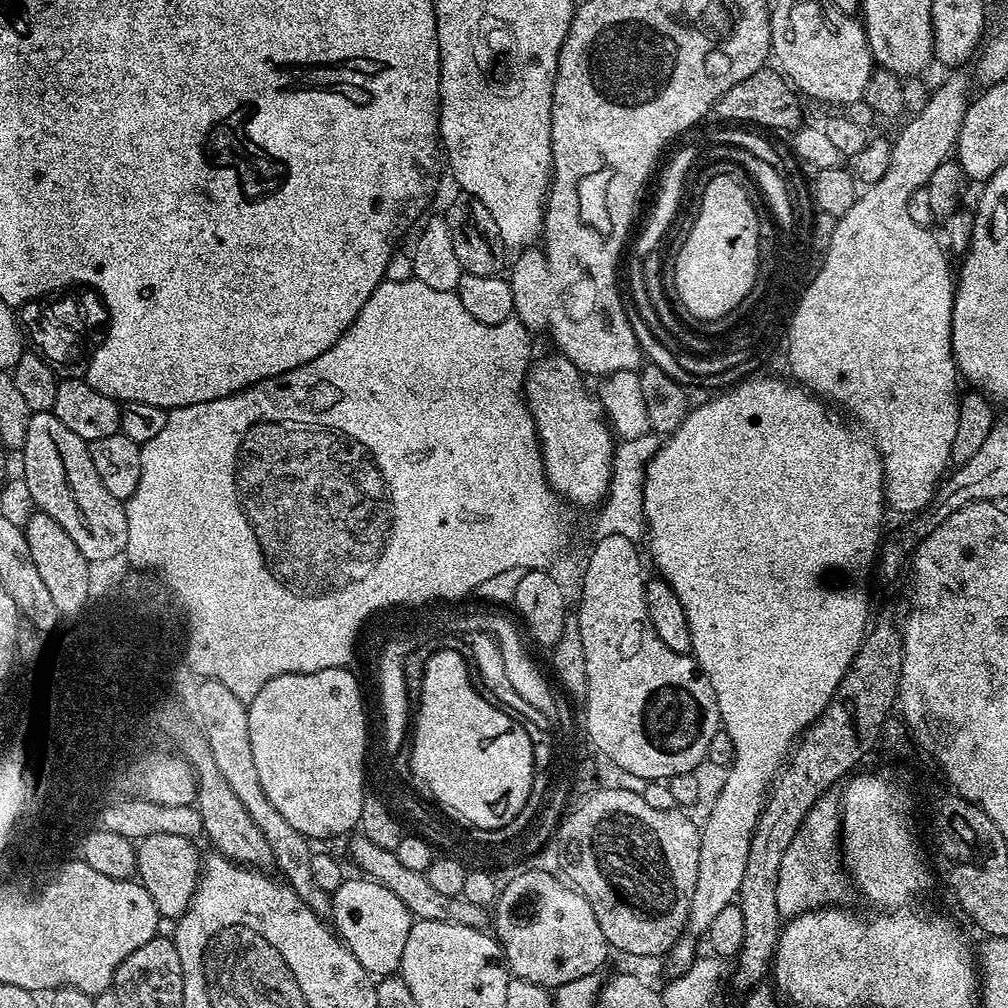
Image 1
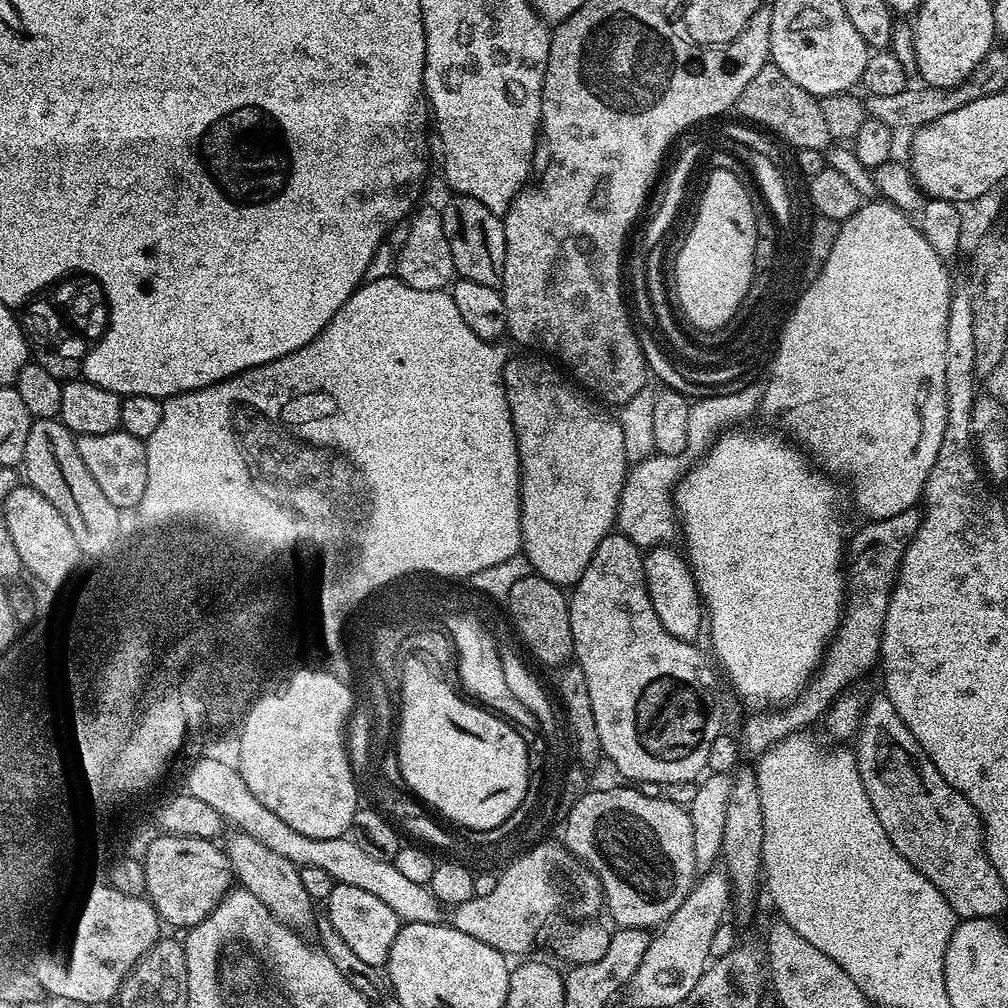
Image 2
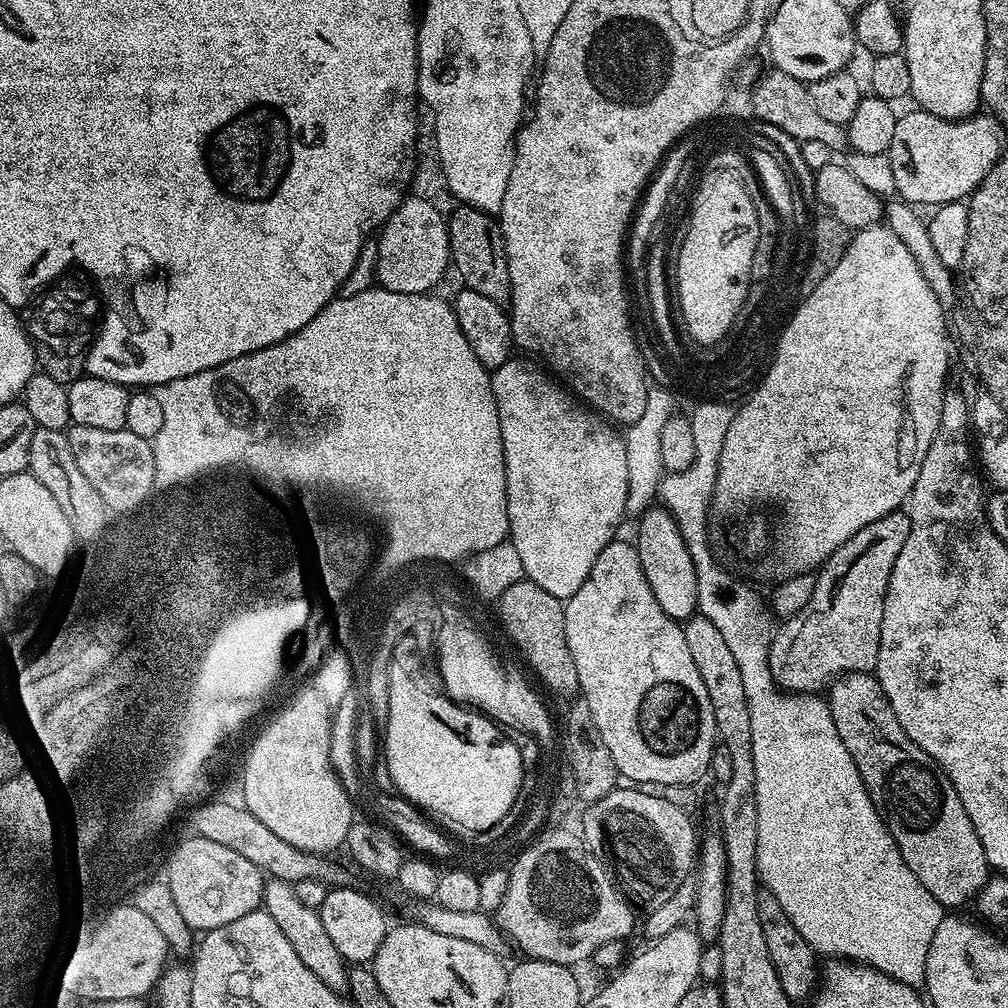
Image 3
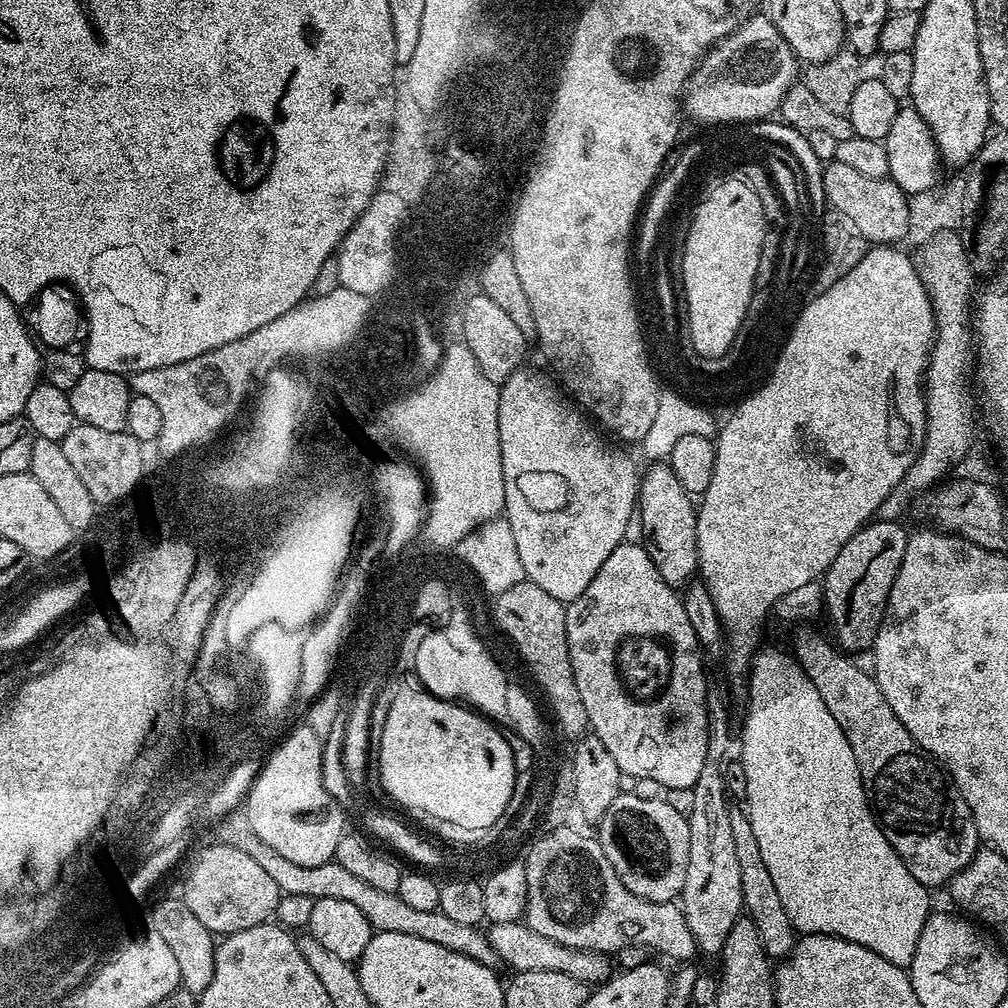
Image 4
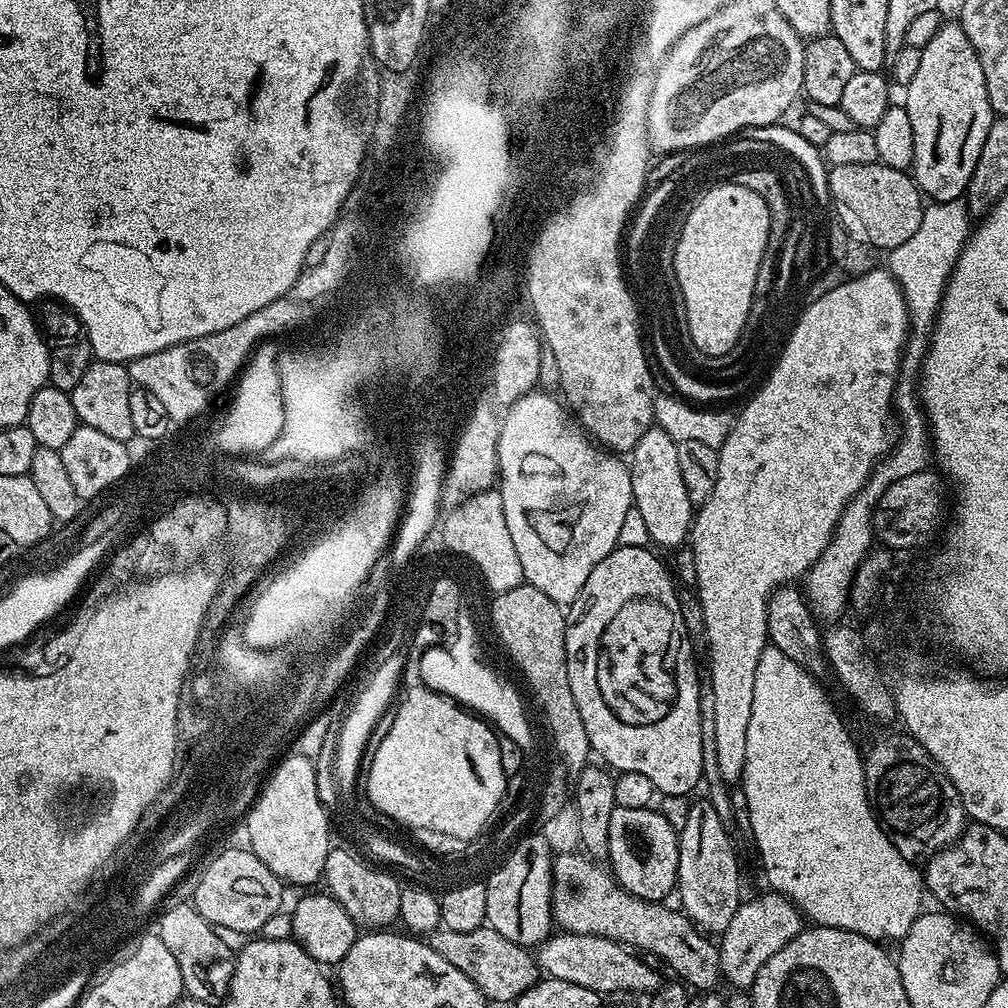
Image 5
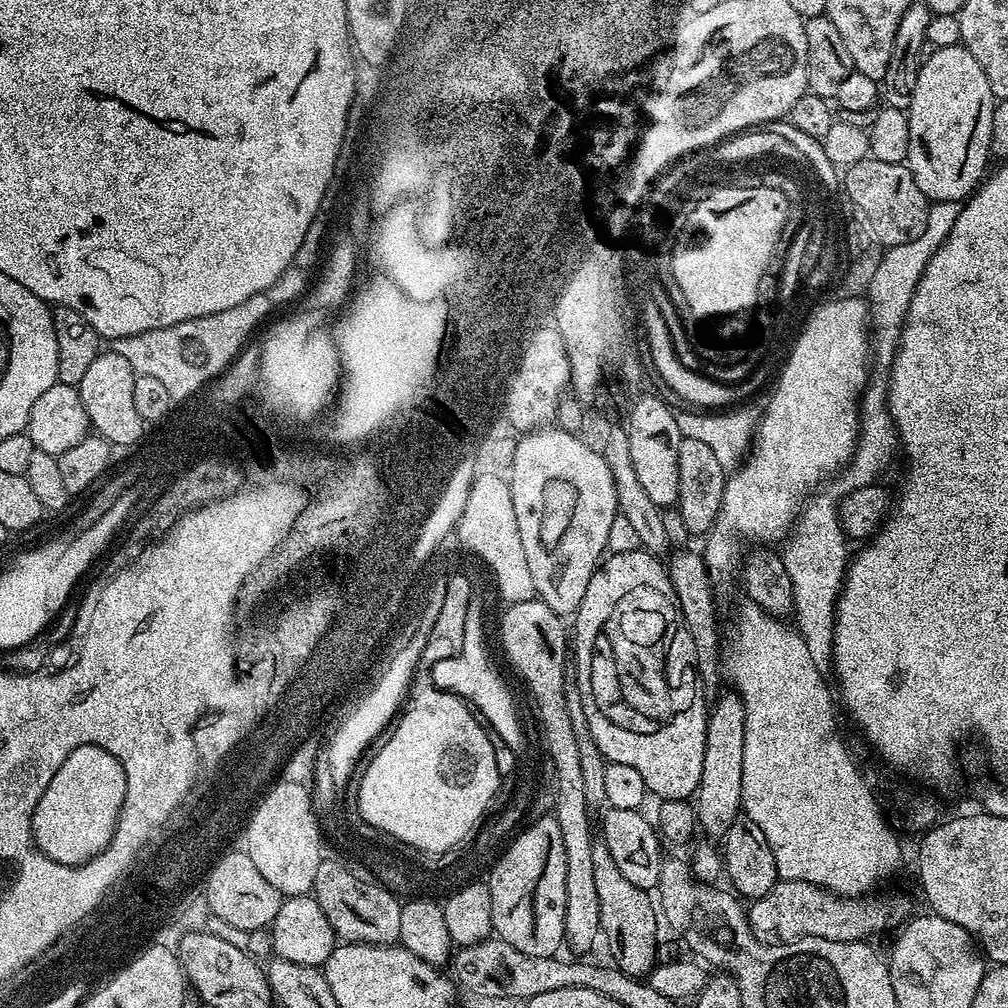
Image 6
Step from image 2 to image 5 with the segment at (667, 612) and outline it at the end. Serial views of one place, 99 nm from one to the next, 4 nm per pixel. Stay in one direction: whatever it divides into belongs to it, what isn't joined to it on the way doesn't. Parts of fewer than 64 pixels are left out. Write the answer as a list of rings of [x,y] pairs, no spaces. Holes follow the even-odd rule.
[[[659,426],[648,428],[638,442],[638,446],[630,453],[630,471],[632,473],[632,503],[646,522],[651,543],[657,549],[679,549],[689,539],[694,519],[694,505],[690,502],[690,494],[686,494],[686,482],[682,482],[682,466],[678,466],[678,441],[670,438],[670,434],[666,434],[666,430],[662,430]]]

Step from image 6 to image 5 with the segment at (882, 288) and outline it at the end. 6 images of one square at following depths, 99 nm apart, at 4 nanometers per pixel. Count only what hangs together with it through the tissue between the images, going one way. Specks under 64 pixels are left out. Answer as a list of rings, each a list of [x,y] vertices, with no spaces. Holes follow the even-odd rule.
[[[963,199],[945,204],[929,203],[917,232],[907,242],[902,242],[902,246],[887,253],[886,268],[898,282],[904,301],[908,304],[910,330],[916,333],[916,340],[924,340],[924,332],[932,332],[948,279],[970,235],[968,220],[970,213]]]

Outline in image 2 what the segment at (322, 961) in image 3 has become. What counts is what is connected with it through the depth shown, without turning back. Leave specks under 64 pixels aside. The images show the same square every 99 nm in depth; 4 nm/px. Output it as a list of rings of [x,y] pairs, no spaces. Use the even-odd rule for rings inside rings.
[[[237,831],[235,835],[236,837],[226,844],[228,860],[232,863],[235,879],[247,888],[250,894],[254,894],[254,898],[258,898],[262,902],[262,906],[266,906],[289,928],[311,929],[318,913],[316,913],[315,906],[312,905],[312,896],[308,893],[303,878],[300,877],[301,869],[294,862],[290,862],[290,858],[270,850],[270,846],[266,846],[258,838],[242,831]]]

